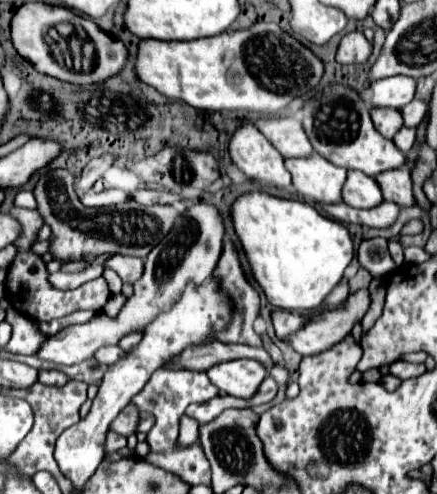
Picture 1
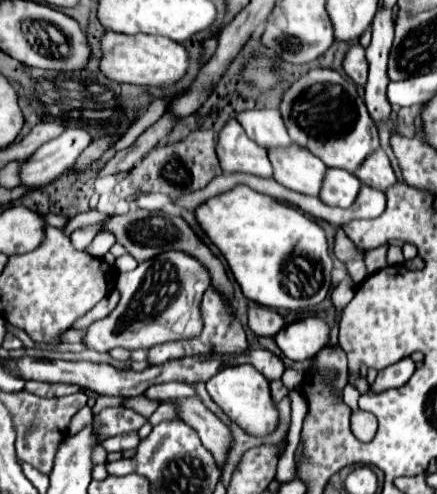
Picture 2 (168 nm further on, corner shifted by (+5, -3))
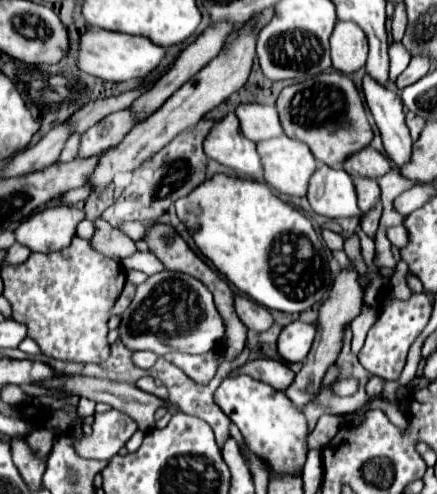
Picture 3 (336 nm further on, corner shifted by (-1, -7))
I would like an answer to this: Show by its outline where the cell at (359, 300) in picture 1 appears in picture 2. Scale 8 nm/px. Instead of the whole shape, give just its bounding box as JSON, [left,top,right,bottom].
[274,316,330,362]

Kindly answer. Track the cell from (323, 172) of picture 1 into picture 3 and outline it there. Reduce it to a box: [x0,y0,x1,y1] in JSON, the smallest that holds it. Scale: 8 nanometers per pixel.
[256,136,318,196]

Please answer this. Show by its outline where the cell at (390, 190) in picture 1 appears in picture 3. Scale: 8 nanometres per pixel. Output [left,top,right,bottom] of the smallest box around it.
[344,146,392,180]

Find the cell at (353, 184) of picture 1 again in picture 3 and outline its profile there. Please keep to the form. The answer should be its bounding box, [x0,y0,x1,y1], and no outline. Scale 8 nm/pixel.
[306,166,362,218]

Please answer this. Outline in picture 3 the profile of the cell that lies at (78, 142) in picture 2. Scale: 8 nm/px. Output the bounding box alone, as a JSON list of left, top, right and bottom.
[78,110,134,158]

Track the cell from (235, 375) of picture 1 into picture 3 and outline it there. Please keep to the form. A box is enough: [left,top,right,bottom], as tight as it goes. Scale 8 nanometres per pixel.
[214,374,306,474]

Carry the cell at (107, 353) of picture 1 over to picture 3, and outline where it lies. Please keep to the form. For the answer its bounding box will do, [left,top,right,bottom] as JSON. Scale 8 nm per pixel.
[132,352,156,370]

